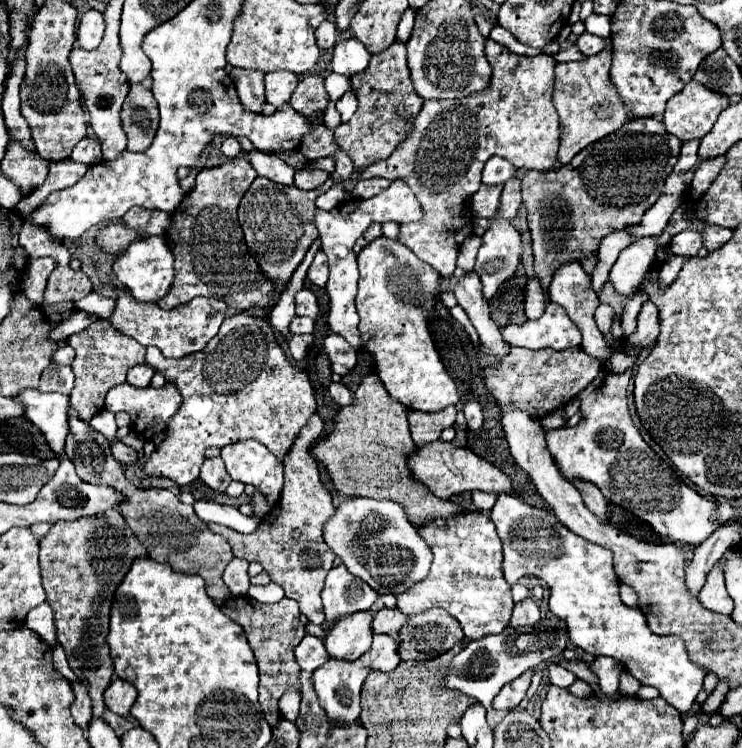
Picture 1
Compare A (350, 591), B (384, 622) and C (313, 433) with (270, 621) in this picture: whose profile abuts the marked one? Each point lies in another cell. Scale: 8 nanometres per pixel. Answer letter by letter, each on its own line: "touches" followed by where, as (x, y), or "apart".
A: apart
B: apart
C: touches (295, 601)

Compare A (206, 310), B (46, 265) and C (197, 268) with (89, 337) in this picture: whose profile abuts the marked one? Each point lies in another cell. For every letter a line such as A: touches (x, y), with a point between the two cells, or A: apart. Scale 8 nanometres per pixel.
A: touches (125, 334)
B: apart
C: apart

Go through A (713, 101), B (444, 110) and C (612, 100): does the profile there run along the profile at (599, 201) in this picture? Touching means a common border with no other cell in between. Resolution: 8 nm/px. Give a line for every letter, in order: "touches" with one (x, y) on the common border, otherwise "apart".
A: touches (670, 132)
B: touches (541, 170)
C: touches (596, 141)

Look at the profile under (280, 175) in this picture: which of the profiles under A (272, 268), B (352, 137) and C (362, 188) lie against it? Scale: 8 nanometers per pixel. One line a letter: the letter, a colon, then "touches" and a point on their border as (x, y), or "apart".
A: touches (275, 182)
B: apart
C: apart

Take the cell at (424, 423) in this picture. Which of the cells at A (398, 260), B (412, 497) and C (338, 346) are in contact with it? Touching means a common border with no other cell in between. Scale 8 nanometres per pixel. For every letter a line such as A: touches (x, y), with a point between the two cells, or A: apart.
A: touches (434, 411)
B: touches (409, 430)
C: apart

